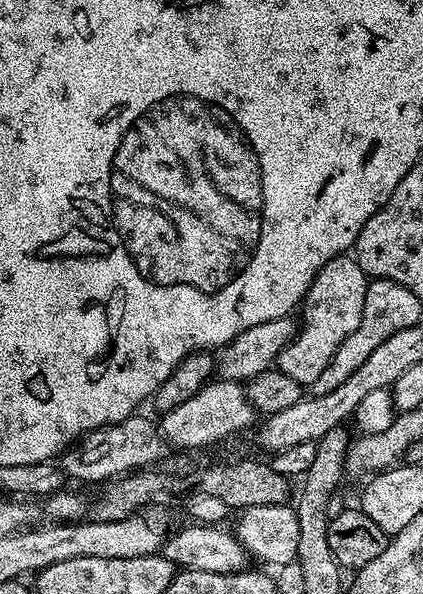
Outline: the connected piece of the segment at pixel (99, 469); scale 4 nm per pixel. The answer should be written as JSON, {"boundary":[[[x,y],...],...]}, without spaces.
{"boundary":[[[132,414],[130,418],[78,438],[59,458],[59,465],[64,470],[66,479],[78,478],[81,482],[105,484],[110,480],[124,478],[126,474],[164,463],[161,461],[171,453],[171,447],[155,425],[154,419],[152,422],[151,419],[144,418],[143,414]]]}

